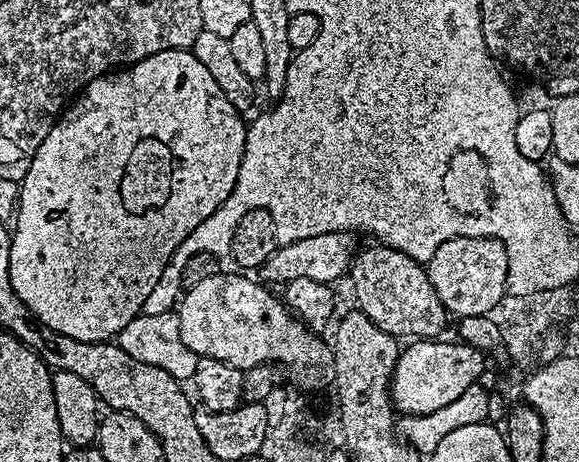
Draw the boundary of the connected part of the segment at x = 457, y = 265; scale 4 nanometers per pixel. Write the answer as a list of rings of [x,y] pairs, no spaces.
[[[457,236],[444,242],[424,264],[426,283],[435,300],[451,317],[482,318],[500,296],[496,281],[500,276],[500,252],[494,241],[471,236]]]

